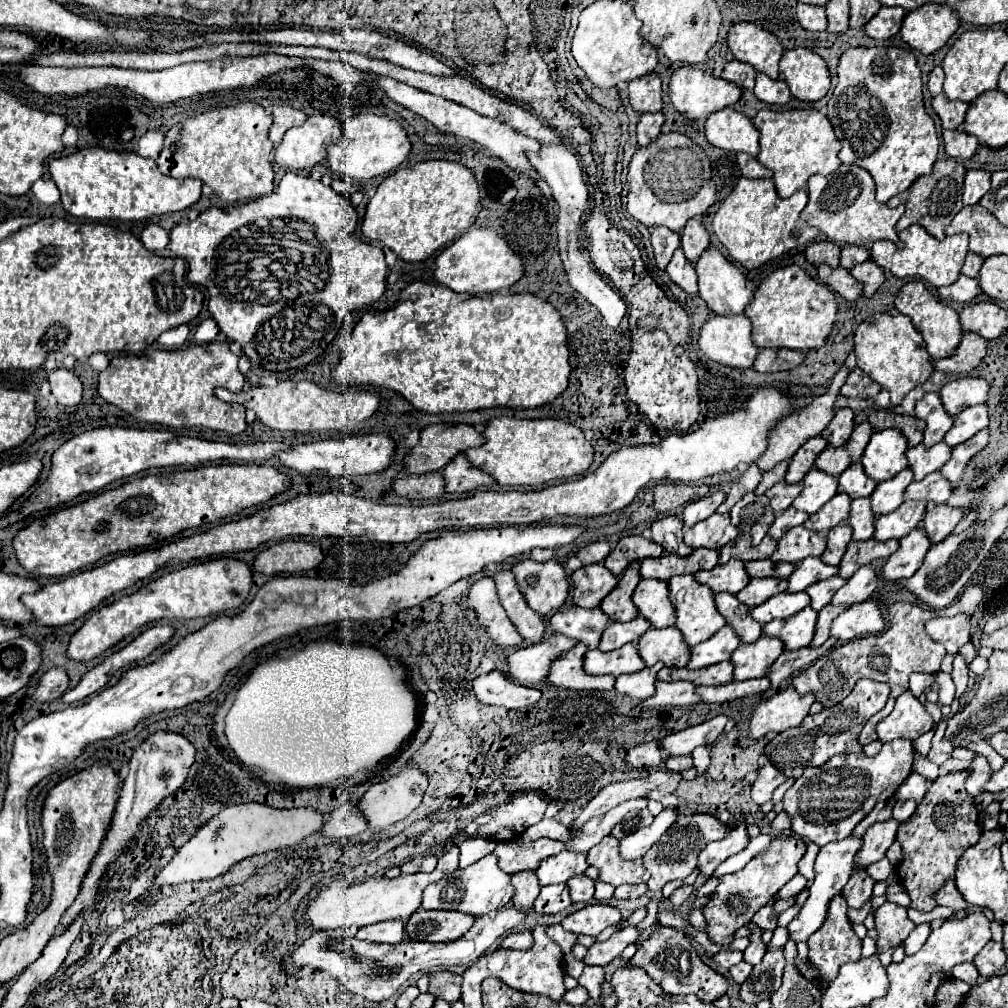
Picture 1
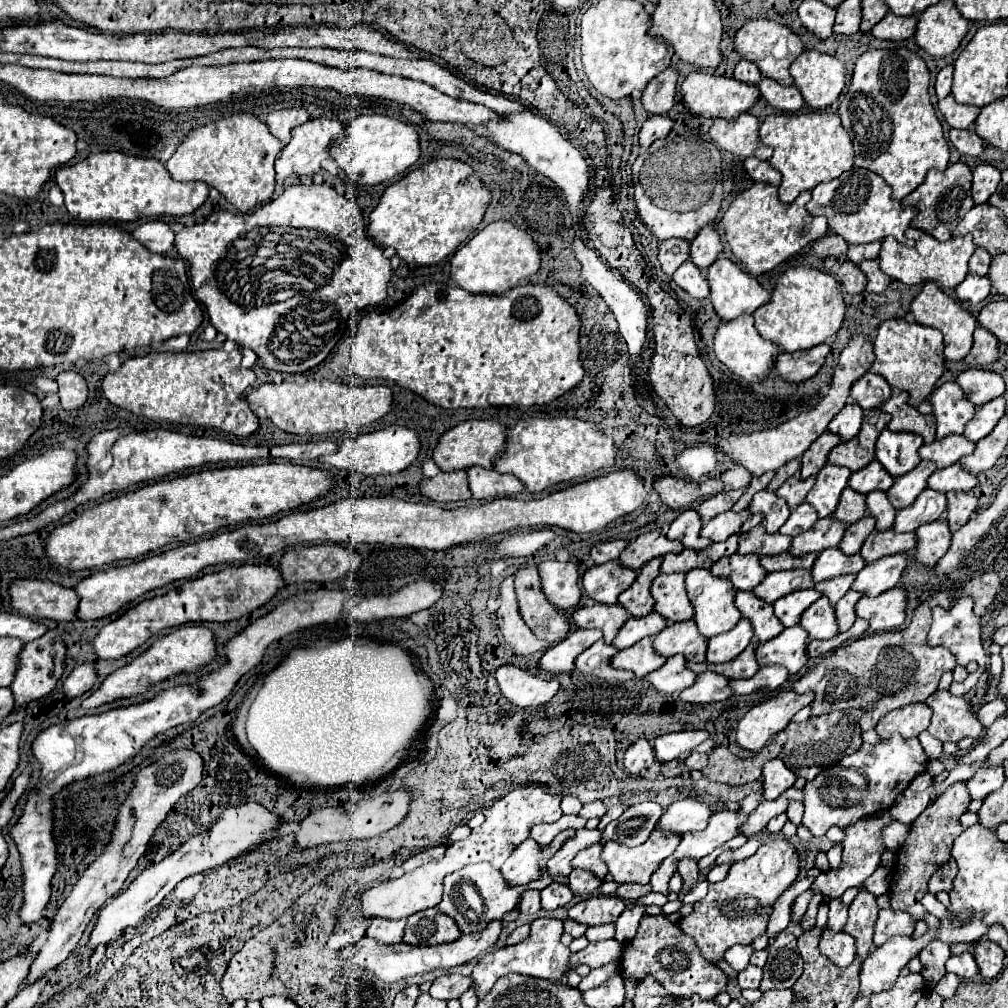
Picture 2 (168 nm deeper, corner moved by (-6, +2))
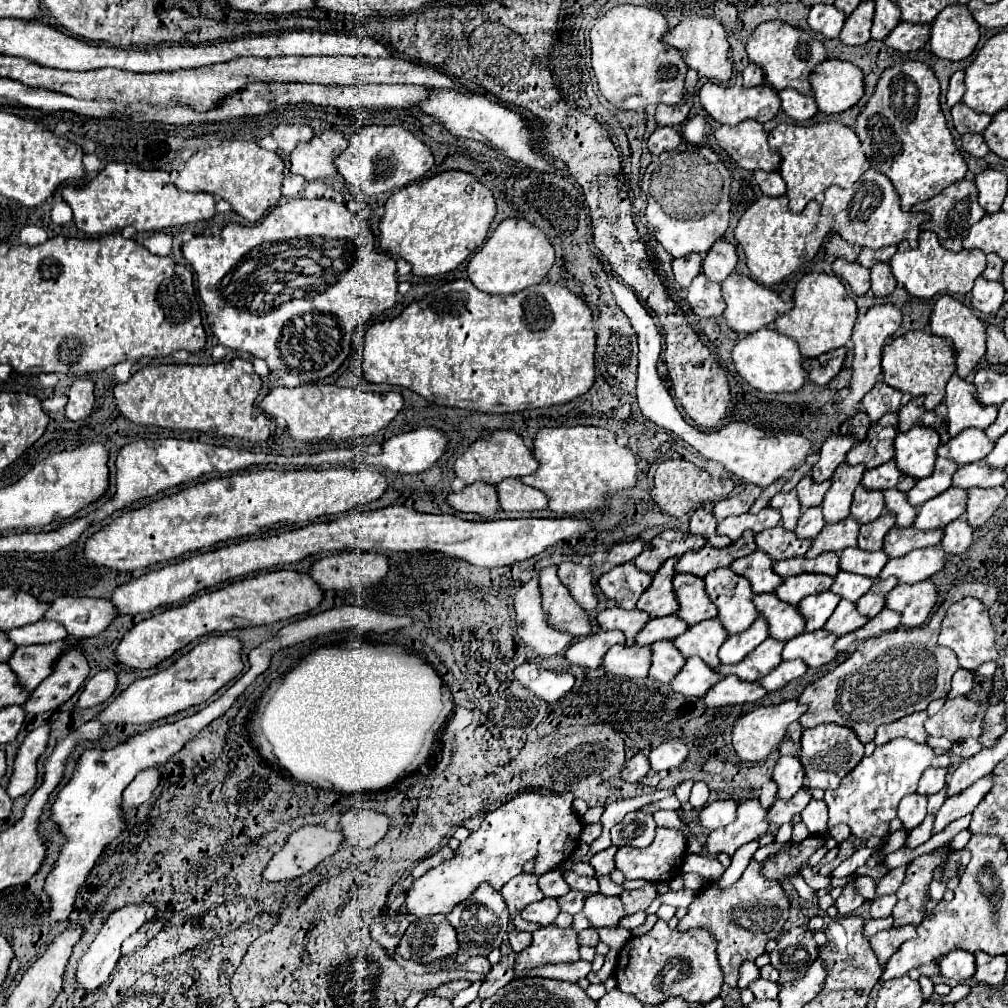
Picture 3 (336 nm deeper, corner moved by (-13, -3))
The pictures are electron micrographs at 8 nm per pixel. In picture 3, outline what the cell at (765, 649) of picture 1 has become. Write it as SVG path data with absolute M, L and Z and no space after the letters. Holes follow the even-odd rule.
M823 629L811 631L811 633L801 633L787 641L783 649L783 661L793 661L801 659L807 667L821 667L825 663L831 663L835 659L833 653L833 637L831 633L825 633Z

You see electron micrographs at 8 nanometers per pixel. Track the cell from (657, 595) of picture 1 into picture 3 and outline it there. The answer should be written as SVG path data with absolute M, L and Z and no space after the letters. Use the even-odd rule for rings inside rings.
M677 573L673 579L673 591L679 603L677 617L683 619L689 627L699 621L715 617L717 607L709 601L705 593L705 585L699 577Z

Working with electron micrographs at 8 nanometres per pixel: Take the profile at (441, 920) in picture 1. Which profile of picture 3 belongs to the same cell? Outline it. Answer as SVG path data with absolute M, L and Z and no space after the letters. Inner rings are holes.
M429 915L415 919L399 941L397 953L417 963L433 963L459 949L457 933L445 915Z

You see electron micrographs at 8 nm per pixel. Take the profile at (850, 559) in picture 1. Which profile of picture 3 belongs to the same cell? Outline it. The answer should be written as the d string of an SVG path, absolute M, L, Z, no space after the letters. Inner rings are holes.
M905 527L905 529L889 529L885 541L883 541L883 549L885 553L895 559L895 557L903 557L913 549L923 549L923 547L933 547L937 543L941 543L943 537L943 529L937 531L917 531L913 527Z

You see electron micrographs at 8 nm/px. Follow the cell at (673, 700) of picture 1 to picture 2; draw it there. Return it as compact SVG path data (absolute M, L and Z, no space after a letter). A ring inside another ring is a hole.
M716 672L698 674L696 682L680 694L684 702L692 702L692 704L722 702L728 700L730 696L732 696L732 688L728 686L728 678Z

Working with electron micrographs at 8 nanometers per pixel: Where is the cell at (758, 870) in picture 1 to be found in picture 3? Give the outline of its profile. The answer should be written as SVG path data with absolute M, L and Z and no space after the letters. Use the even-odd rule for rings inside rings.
M751 861L741 879L729 889L719 889L717 885L709 885L703 889L697 899L689 905L689 913L679 921L679 931L689 929L705 929L717 941L717 957L721 971L725 975L725 983L737 987L739 967L743 961L755 961L761 953L765 953L765 945L769 939L777 939L783 931L783 925L789 917L789 897L779 881L767 879L763 875L763 867L757 861Z

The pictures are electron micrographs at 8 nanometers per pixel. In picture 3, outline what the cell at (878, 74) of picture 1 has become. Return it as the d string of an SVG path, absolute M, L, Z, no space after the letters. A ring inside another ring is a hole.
M903 61L885 69L877 81L873 95L855 119L855 135L861 139L863 151L871 163L871 169L887 175L901 197L903 211L909 211L915 203L935 197L947 185L959 181L967 173L967 163L963 161L959 149L953 143L951 131L947 129L945 117L939 105L939 81L935 73L923 61Z

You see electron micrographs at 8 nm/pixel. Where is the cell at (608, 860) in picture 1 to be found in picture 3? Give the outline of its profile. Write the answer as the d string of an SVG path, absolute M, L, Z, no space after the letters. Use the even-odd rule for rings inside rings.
M657 829L653 845L645 849L621 847L615 855L615 865L625 879L671 881L679 873L679 863L685 855L687 839L681 831Z

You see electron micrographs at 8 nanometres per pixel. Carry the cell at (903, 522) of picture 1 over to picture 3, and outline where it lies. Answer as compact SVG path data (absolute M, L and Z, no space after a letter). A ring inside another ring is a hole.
M951 487L919 507L913 527L917 531L939 529L955 521L963 513L965 513L965 491Z

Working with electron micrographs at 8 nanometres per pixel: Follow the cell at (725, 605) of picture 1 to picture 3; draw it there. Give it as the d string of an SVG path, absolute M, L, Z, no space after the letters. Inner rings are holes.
M763 593L753 597L753 605L769 625L769 637L777 641L789 641L805 627L805 619L797 613L797 607L785 605L775 593Z

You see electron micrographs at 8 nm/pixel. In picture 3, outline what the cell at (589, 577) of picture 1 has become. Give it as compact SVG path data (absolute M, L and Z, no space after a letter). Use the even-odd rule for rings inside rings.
M623 563L613 567L609 573L603 573L597 583L603 595L617 607L635 609L637 599L651 585L651 575L639 571L633 563Z

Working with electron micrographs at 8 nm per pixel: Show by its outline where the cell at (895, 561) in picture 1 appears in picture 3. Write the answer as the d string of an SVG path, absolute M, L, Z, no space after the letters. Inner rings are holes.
M955 519L943 527L943 551L949 555L963 553L973 543L973 527L965 519Z

